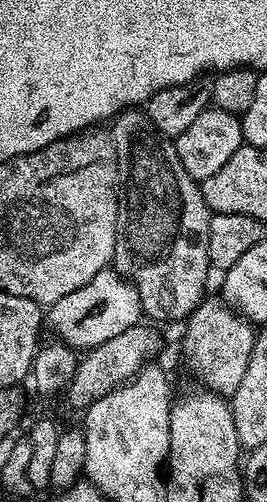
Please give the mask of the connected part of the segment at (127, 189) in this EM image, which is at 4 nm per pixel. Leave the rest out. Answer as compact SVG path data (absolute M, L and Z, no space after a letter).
M139 109L120 111L114 116L114 123L115 128L110 128L109 134L115 142L121 184L114 270L135 286L143 315L148 320L186 320L205 298L203 290L207 287L207 271L211 267L207 246L213 212L205 205L200 184L185 173L185 165L181 165L181 157L177 157L174 142L154 127L146 113Z

